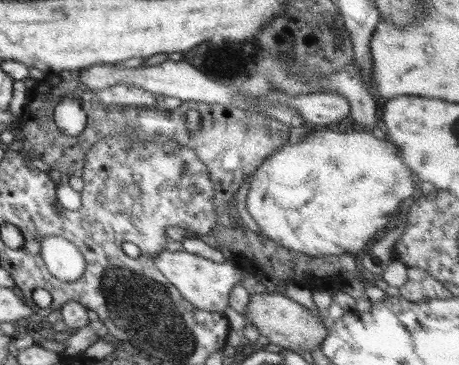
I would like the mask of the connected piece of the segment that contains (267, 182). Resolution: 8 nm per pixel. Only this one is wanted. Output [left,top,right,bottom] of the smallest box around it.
[246,129,419,256]

